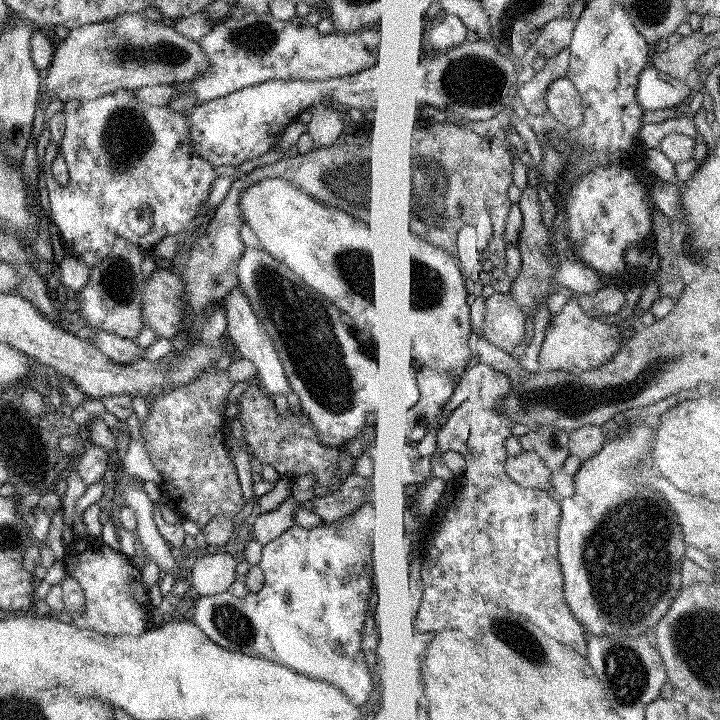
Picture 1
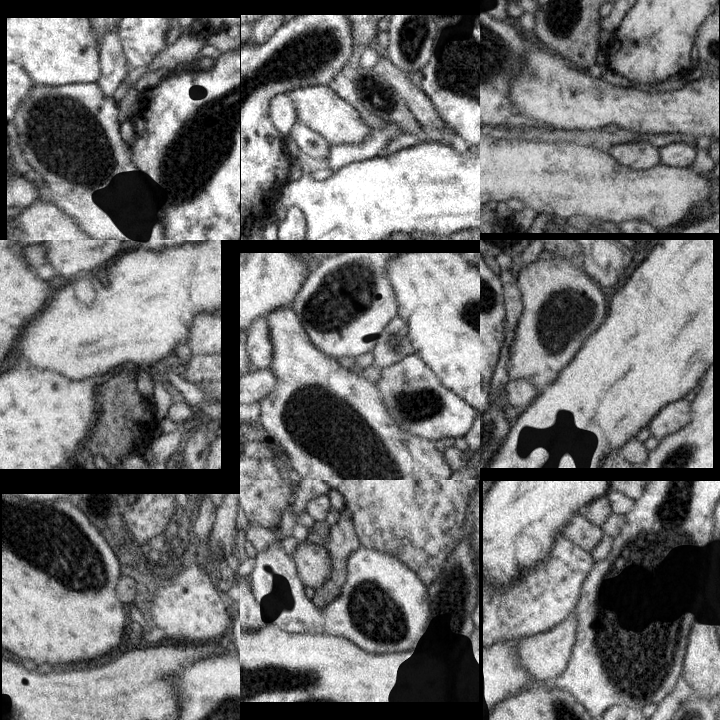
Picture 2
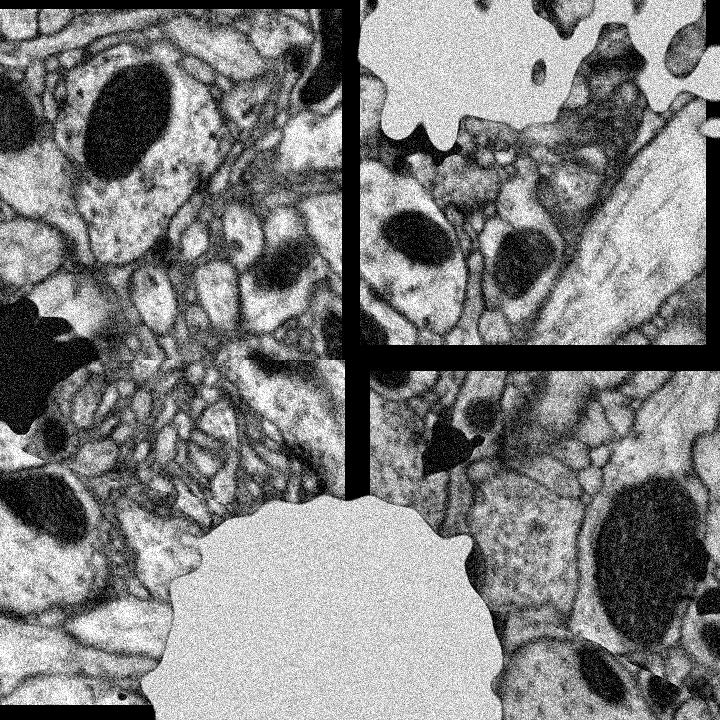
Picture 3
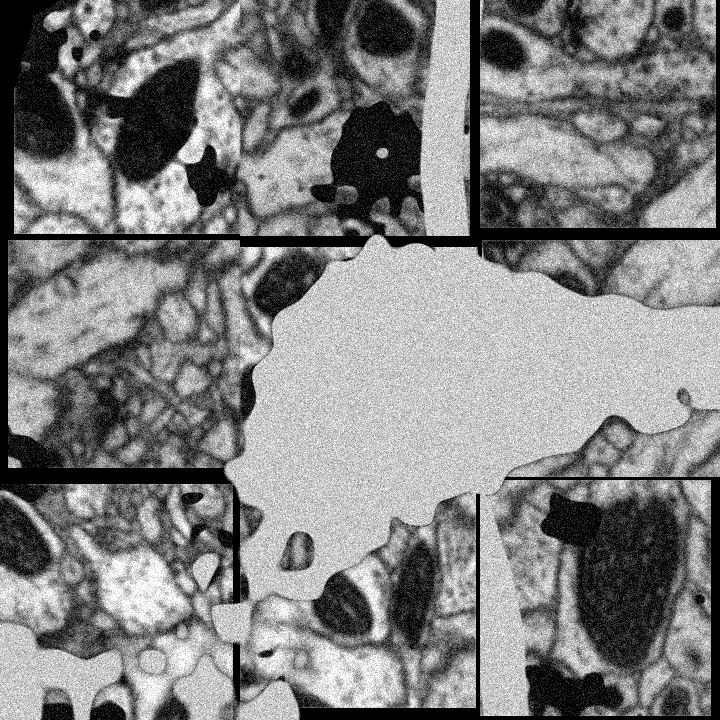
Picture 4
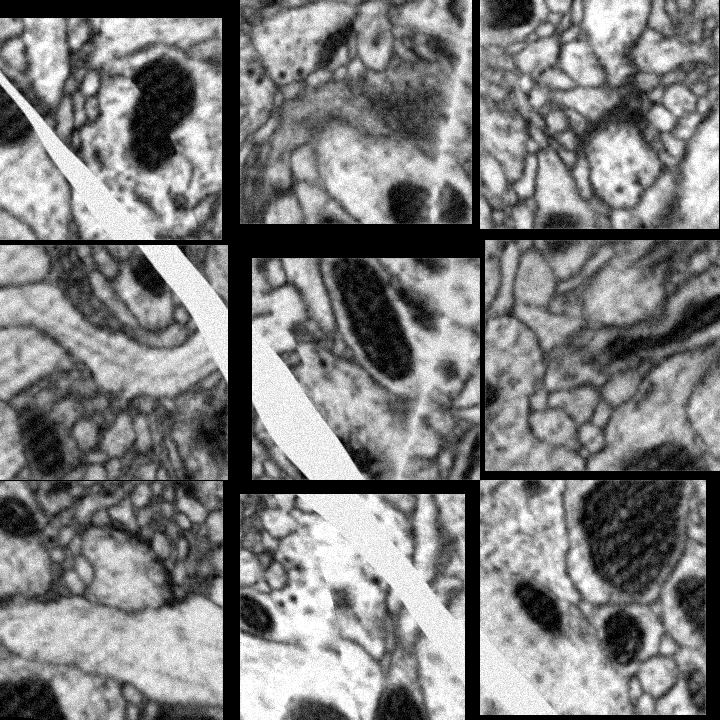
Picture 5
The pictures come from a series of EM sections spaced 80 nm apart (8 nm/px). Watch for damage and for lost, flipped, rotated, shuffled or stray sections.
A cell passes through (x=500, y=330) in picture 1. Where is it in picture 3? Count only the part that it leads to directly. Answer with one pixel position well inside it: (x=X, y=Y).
(x=494, y=327)

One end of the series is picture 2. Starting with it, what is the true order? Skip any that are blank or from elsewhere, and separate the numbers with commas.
2, 4, 3, 5, 1

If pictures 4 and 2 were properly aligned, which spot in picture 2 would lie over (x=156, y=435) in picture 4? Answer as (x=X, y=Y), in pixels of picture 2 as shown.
(x=174, y=442)

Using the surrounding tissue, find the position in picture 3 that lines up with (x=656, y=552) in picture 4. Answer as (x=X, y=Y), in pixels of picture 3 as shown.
(x=675, y=533)

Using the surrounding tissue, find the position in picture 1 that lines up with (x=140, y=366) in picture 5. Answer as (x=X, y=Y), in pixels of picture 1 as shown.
(x=122, y=378)

